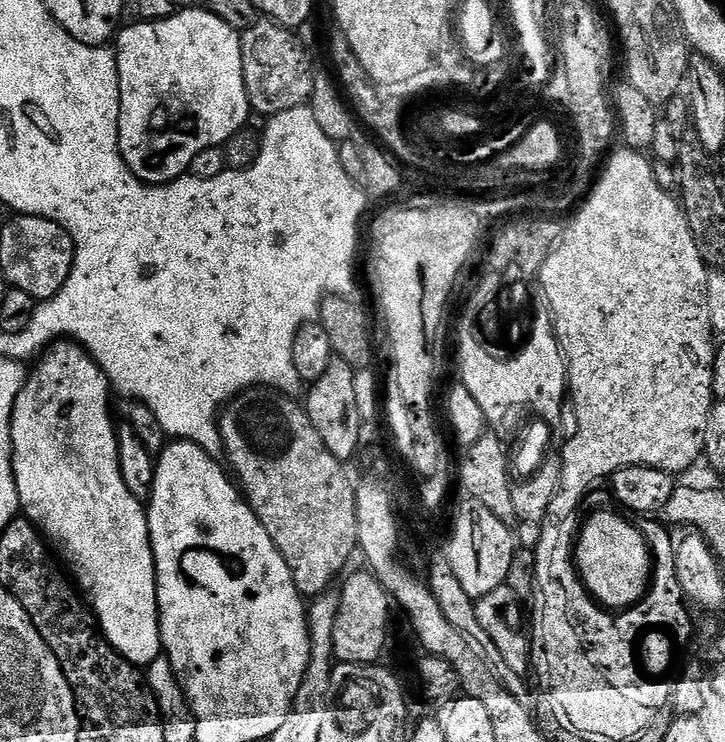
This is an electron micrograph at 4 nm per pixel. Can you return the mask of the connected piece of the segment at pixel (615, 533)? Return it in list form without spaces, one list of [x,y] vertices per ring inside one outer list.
[[[602,510],[594,513],[589,519],[585,519],[583,526],[577,537],[577,545],[574,551],[578,554],[581,568],[587,577],[588,584],[591,585],[593,592],[597,596],[603,597],[610,604],[627,604],[640,595],[641,588],[644,588],[644,576],[650,567],[649,550],[642,540],[636,526],[614,512]]]

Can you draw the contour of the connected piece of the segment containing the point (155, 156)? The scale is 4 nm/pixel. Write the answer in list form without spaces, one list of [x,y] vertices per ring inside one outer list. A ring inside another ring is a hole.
[[[199,7],[181,9],[162,22],[132,24],[121,27],[114,40],[120,83],[120,153],[126,167],[143,184],[168,184],[185,175],[202,150],[219,148],[234,134],[245,131],[250,109],[242,78],[241,33],[213,12]]]

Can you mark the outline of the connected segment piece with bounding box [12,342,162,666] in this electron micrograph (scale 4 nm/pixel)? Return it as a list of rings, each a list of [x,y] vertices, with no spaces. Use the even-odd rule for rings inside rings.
[[[57,342],[47,349],[39,357],[40,365],[29,371],[28,379],[25,380],[18,398],[14,402],[12,411],[12,474],[16,479],[16,489],[20,495],[20,512],[27,520],[35,524],[41,533],[54,545],[55,551],[64,555],[68,563],[67,571],[72,571],[71,579],[75,587],[82,593],[98,631],[108,645],[119,656],[137,666],[146,666],[154,662],[154,658],[162,655],[160,642],[160,611],[158,610],[158,598],[156,597],[156,563],[152,553],[152,543],[148,537],[148,514],[145,505],[138,498],[126,490],[126,482],[122,482],[122,470],[118,466],[118,435],[117,425],[112,425],[112,416],[108,413],[108,392],[110,385],[105,378],[104,372],[96,365],[95,360],[75,342]]]

